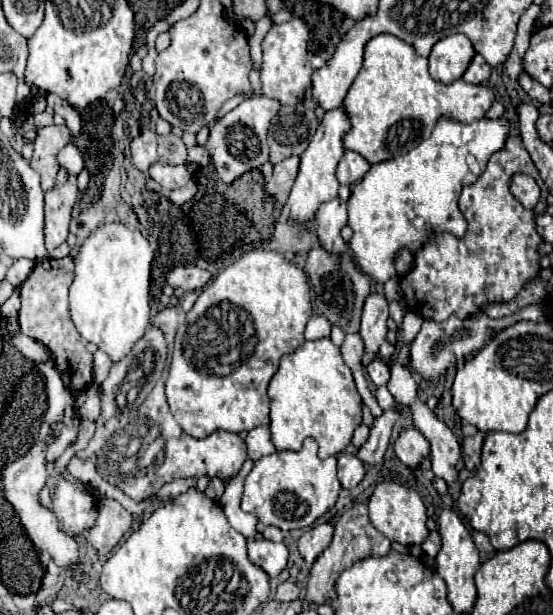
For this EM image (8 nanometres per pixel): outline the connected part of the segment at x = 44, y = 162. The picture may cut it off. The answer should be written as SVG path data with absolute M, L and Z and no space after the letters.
M45 126L37 130L37 138L33 140L33 158L31 168L39 172L43 190L49 190L55 182L55 176L59 172L59 166L55 162L57 152L71 142L71 134L67 126Z

